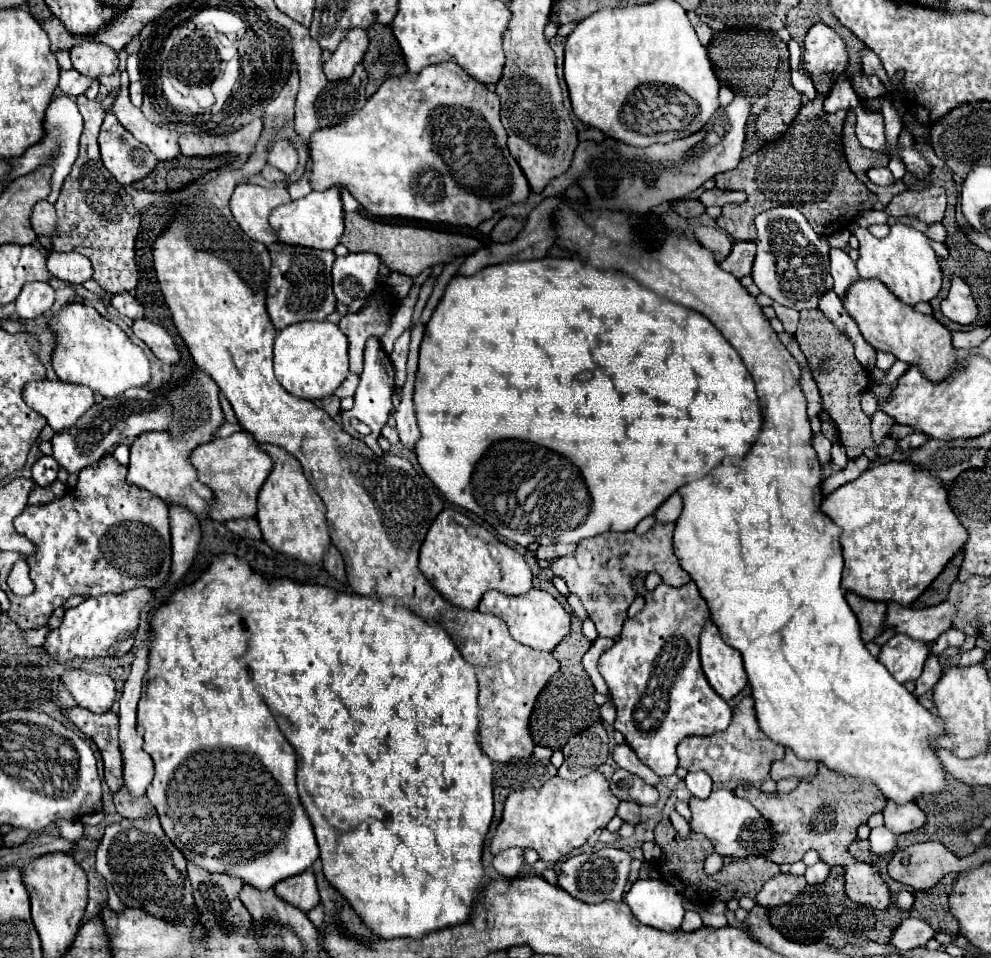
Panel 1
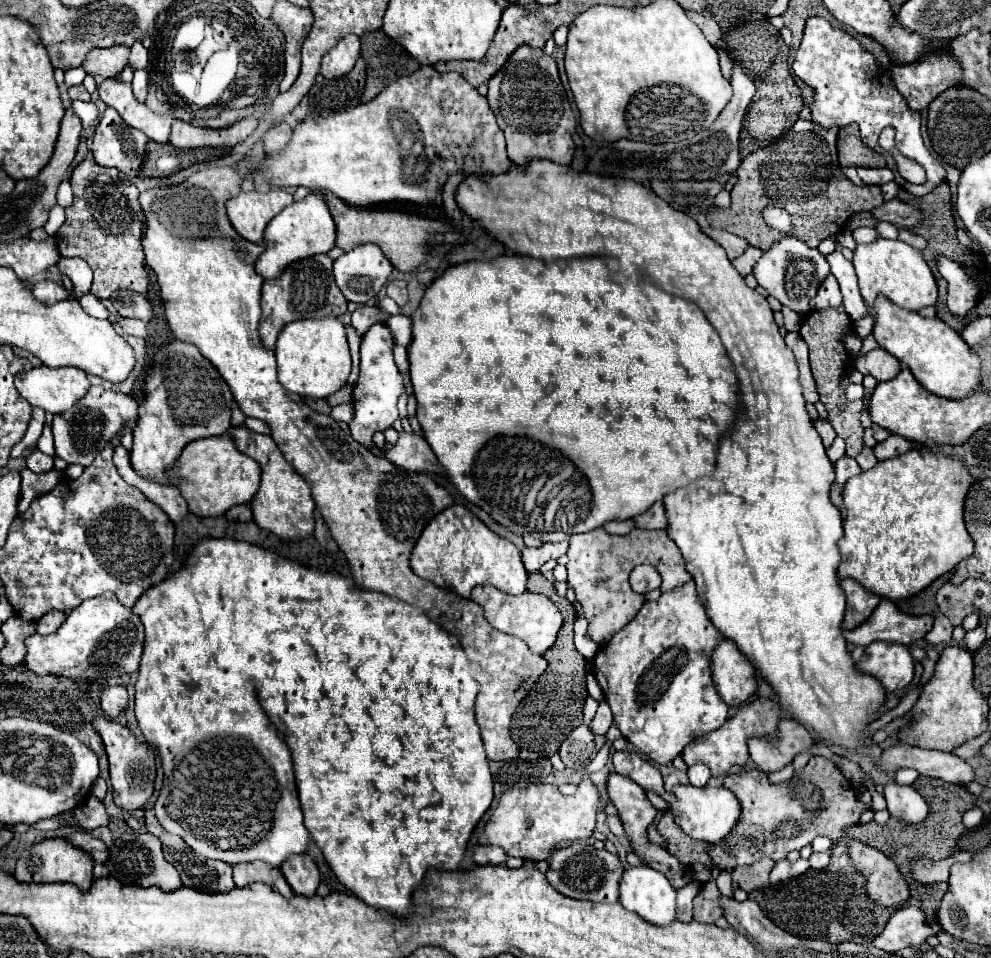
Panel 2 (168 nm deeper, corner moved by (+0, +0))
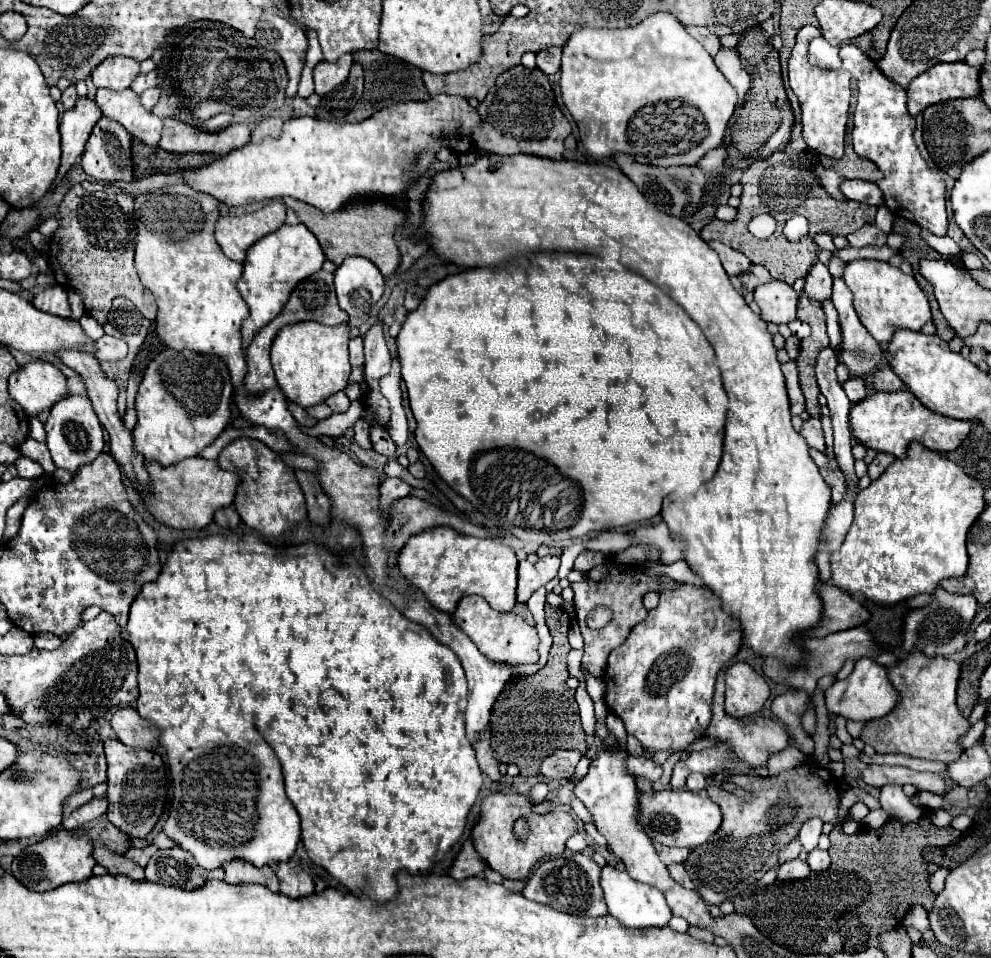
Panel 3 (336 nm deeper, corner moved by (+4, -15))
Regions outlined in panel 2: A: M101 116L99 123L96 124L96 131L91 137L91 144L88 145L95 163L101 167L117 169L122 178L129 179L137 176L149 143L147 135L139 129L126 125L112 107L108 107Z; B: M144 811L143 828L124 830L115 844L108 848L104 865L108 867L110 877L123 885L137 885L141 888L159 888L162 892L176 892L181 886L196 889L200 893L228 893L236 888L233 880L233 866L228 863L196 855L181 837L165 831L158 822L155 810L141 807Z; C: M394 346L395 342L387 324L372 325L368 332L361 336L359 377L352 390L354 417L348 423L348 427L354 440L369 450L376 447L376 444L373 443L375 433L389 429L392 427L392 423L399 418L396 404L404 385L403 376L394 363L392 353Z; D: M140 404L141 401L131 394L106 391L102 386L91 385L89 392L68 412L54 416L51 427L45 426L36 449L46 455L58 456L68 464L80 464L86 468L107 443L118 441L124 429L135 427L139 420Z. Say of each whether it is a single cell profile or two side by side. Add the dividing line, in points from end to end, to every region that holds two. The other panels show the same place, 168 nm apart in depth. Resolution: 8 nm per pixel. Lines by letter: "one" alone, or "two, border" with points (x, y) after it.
A: one
B: two, border (142, 828), (153, 834), (160, 842), (163, 856), (175, 867), (183, 885)
C: one
D: two, border (51, 427), (52, 441), (55, 455)

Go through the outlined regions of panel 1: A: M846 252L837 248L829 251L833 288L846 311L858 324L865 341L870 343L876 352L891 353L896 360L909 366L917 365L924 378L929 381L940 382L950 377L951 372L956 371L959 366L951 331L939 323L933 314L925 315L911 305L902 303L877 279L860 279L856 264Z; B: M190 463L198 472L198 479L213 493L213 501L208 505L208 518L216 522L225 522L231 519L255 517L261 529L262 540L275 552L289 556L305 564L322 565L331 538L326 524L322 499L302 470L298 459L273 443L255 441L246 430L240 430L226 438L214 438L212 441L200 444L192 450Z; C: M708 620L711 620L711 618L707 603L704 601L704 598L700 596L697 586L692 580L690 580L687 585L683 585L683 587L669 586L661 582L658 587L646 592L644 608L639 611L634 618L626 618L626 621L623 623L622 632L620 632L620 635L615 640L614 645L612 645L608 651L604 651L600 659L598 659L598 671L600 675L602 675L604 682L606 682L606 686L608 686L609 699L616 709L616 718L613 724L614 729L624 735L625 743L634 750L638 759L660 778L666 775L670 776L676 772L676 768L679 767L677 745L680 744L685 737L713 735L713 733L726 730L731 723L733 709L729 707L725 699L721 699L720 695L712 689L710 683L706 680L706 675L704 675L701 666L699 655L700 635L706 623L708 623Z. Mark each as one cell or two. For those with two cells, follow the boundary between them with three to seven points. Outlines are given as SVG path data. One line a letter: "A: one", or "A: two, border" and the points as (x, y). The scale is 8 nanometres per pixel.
A: two, border (859, 278), (847, 289), (842, 300)
B: two, border (257, 442), (271, 459), (272, 466), (259, 488), (256, 497), (255, 516)
C: one

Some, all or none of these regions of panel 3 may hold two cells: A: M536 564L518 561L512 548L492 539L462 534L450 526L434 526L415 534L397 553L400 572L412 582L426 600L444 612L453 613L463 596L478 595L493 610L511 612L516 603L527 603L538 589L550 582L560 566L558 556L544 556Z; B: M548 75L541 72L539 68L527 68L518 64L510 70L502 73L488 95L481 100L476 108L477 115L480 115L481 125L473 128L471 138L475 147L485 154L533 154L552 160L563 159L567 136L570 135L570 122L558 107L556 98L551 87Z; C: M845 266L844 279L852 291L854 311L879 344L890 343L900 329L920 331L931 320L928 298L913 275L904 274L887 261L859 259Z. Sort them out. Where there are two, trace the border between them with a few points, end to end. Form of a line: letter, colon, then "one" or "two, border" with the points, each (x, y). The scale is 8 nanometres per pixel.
A: two, border (519, 562), (516, 569), (516, 591), (514, 598), (516, 602)
B: one
C: one

